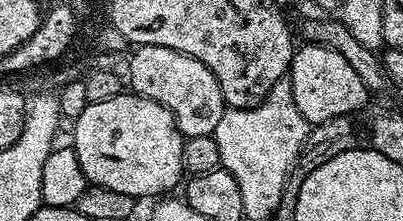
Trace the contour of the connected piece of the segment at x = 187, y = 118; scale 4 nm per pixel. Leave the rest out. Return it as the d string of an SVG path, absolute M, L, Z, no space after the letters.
M139 45L136 52L128 60L128 72L126 71L126 84L137 96L145 96L170 110L174 114L174 122L184 137L211 136L215 133L218 121L225 110L224 95L218 86L218 78L210 74L210 70L198 58L190 58L178 50L170 50L166 46Z

